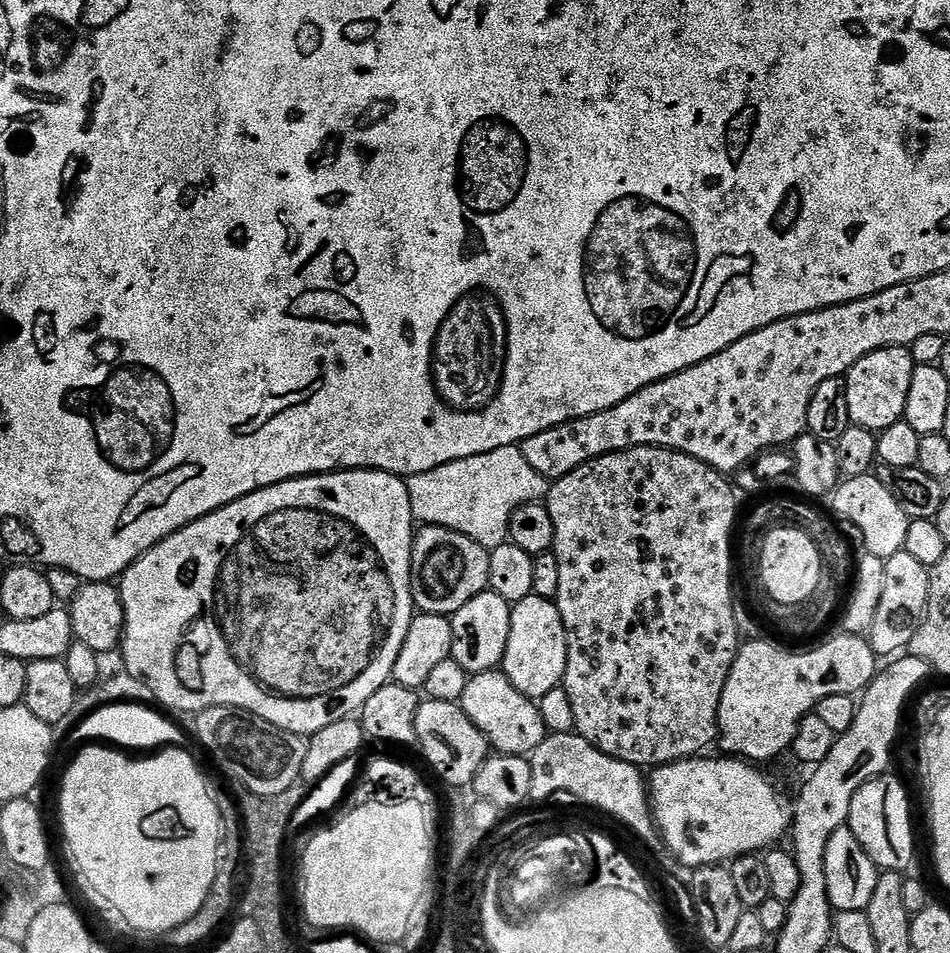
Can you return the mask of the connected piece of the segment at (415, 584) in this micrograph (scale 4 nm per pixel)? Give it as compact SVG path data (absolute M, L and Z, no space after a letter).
M424 526L412 542L412 603L420 612L451 617L470 598L488 588L489 549L478 546L469 536L438 526Z

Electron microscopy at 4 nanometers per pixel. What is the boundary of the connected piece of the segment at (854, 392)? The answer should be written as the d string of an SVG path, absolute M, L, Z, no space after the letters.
M907 347L883 348L863 356L844 380L849 421L879 434L904 419L906 394L910 394L910 378L915 369L912 353Z

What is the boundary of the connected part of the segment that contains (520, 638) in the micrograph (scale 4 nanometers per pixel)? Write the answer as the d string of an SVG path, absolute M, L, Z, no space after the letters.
M527 596L512 605L510 618L510 642L506 642L506 654L502 671L509 682L522 694L540 701L550 690L561 687L568 661L568 635L562 622L562 614L555 600Z

